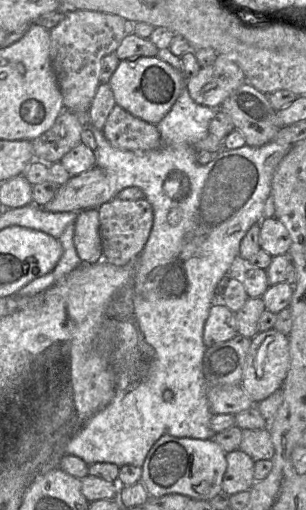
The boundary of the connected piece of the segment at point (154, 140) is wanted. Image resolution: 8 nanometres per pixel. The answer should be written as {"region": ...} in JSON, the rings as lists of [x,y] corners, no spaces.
{"region":[[[115,104],[102,129],[115,148],[128,151],[150,151],[161,146],[160,132],[155,124],[142,120]]]}

